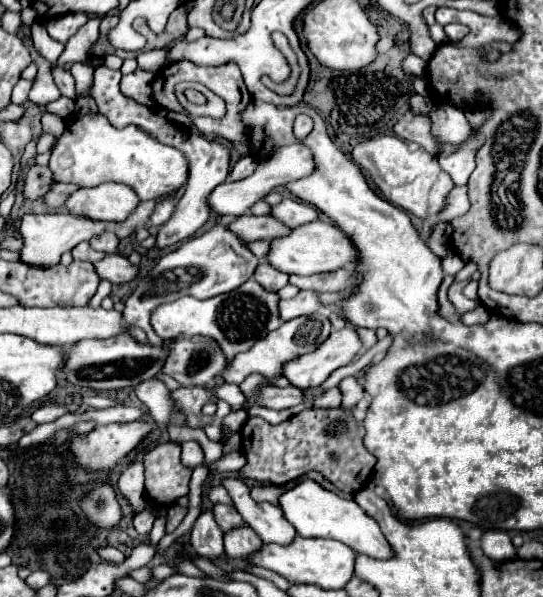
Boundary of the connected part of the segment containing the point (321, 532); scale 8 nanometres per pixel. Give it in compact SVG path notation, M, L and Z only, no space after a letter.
M303 479L295 487L279 495L279 507L283 511L283 517L295 527L301 537L337 539L349 545L353 551L365 553L373 559L389 559L393 555L379 525L367 513L363 513L363 509L353 499L341 499L337 493L323 489L313 479Z

